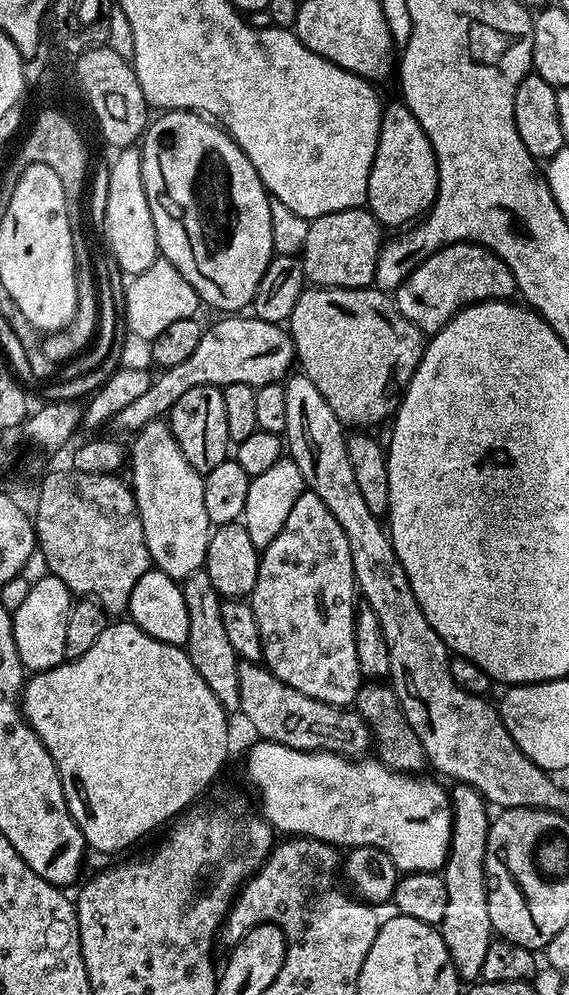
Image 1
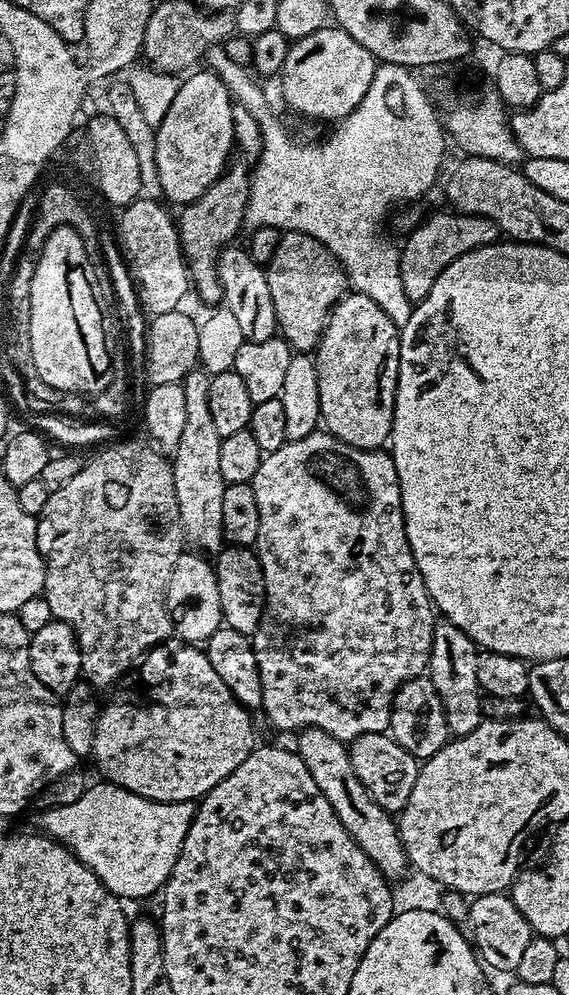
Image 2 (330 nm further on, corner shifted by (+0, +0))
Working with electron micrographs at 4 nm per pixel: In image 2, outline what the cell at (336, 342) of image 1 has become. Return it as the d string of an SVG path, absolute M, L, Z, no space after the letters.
M285 232L278 242L278 250L274 250L274 258L266 266L266 282L270 282L270 299L274 301L274 314L279 335L297 353L308 354L320 343L320 335L328 321L328 313L332 305L340 301L341 296L349 291L348 277L344 274L334 254L318 238L310 238L310 234L301 232Z

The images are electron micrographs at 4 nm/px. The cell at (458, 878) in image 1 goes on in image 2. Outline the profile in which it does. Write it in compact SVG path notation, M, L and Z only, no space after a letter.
M443 618L433 625L431 656L426 674L442 700L447 728L453 737L472 733L484 719L483 695L477 684L479 653L480 650L473 640L464 631L458 630L458 626Z

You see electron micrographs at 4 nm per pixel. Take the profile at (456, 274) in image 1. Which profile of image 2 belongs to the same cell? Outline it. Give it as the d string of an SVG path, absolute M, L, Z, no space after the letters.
M447 210L436 212L424 221L417 223L407 233L408 241L400 248L400 277L402 287L406 290L406 298L419 302L430 294L430 286L436 284L438 274L450 266L450 262L460 260L462 254L477 252L482 246L490 246L501 239L502 233L490 218L467 216L465 212Z

